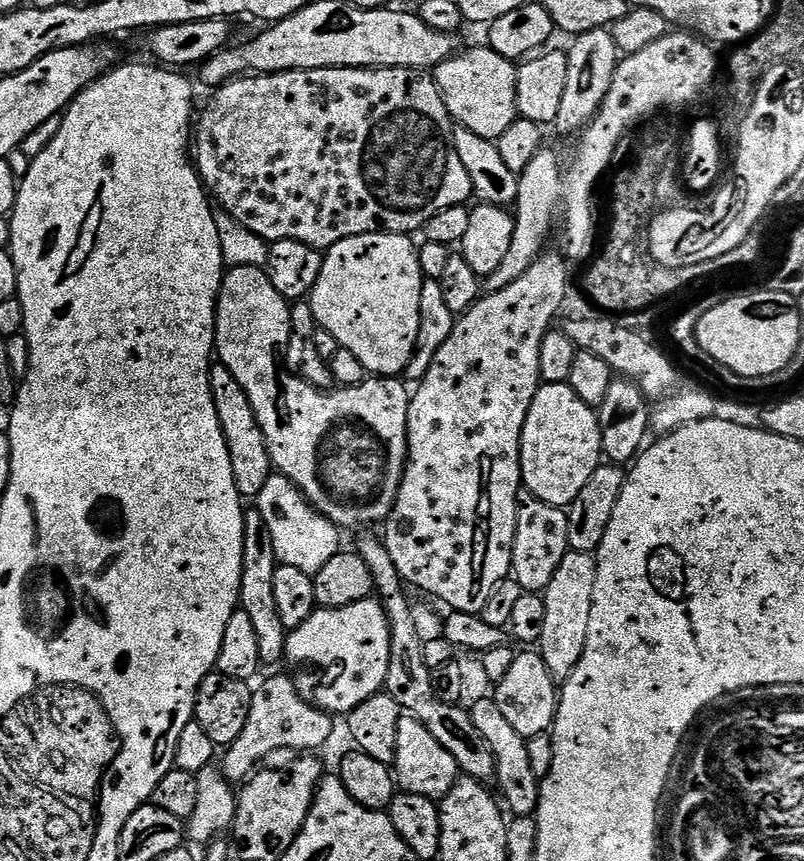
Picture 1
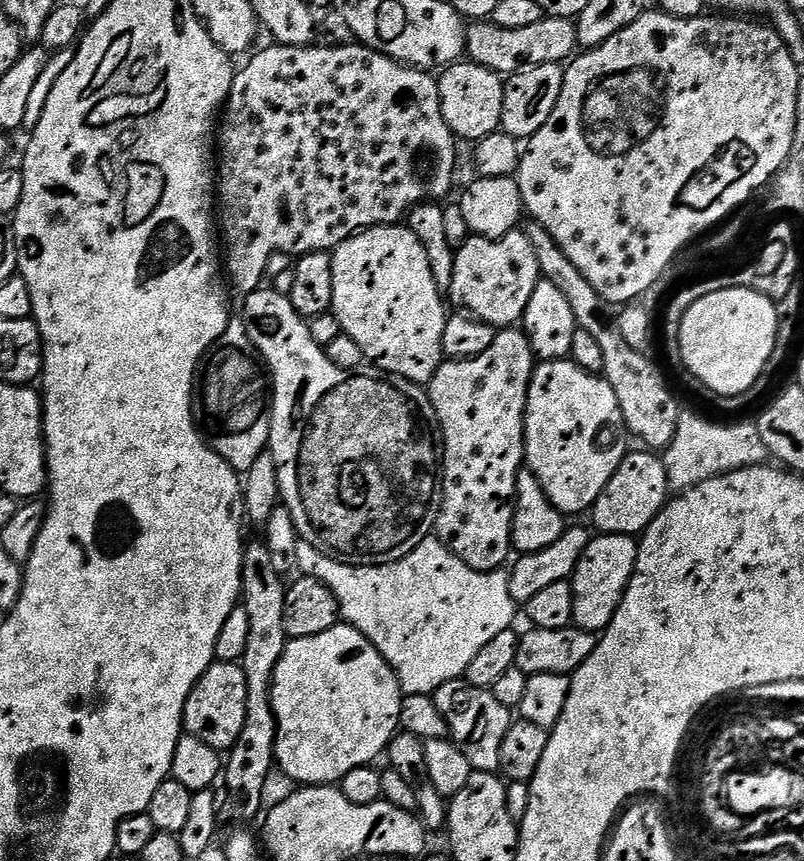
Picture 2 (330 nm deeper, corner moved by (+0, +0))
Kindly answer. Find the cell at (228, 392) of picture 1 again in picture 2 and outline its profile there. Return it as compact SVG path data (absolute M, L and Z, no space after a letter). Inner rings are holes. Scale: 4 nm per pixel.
M229 319L222 338L213 344L207 356L200 361L196 369L196 385L192 387L192 415L196 417L196 427L200 429L205 444L220 455L237 474L246 474L254 462L268 448L268 439L272 429L270 411L270 372L260 351L248 333L248 325L243 319Z

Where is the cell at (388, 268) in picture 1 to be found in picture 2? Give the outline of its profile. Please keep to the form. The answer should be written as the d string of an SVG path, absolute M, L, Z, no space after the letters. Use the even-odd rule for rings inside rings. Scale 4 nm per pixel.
M407 226L367 228L334 249L332 265L334 298L331 313L338 318L341 333L354 338L354 342L362 346L365 361L372 363L373 360L381 368L381 373L392 378L401 376L404 379L401 381L416 386L427 385L442 363L442 334L448 316L444 312L444 300L440 297L443 296L442 290L434 282L430 258L426 258L422 242L418 242L416 235Z

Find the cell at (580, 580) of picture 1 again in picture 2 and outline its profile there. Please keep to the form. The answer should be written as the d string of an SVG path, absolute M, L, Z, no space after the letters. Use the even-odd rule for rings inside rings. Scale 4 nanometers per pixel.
M596 534L589 539L586 550L572 571L570 583L574 590L574 618L575 627L603 633L610 626L618 606L624 600L624 591L628 588L630 578L634 574L634 566L638 558L637 541L630 536L618 534Z

